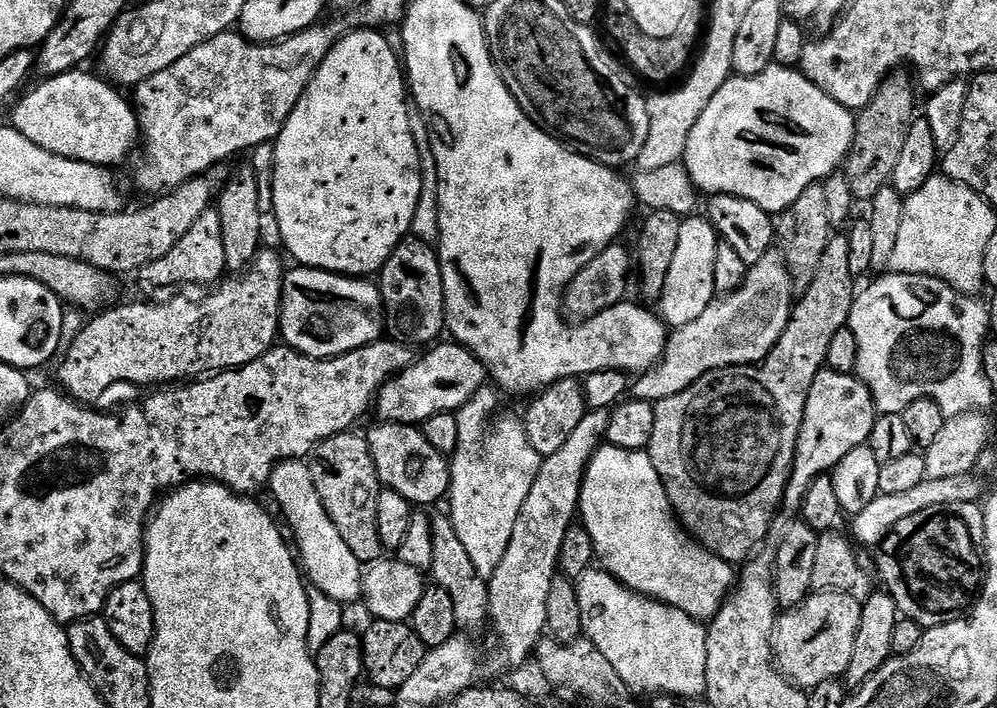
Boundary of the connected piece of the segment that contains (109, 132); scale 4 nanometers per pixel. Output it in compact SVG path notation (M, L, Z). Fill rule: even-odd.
M77 70L41 79L39 81L41 84L33 92L25 91L11 109L11 112L13 111L11 127L17 128L23 136L30 138L34 146L50 150L50 154L58 154L62 158L74 158L78 162L117 166L116 164L122 163L135 148L137 151L141 143L140 119L136 117L135 107L130 103L129 97L127 100L120 93L123 91L117 90L107 79L99 75L91 76L84 71L88 70Z

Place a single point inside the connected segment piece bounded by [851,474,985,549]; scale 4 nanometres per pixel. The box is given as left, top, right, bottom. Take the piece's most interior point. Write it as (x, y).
(872, 526)

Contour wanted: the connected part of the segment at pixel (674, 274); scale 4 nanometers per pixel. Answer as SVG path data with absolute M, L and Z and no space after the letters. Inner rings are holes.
M692 214L682 219L678 246L675 249L674 262L667 275L665 292L658 303L658 312L665 325L675 330L694 322L706 306L710 306L717 295L714 286L714 254L718 237L716 227L703 215Z

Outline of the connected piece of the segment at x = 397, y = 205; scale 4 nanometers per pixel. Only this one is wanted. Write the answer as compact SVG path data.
M352 30L343 36L330 50L330 54L318 66L310 86L302 94L298 106L286 118L286 126L274 141L276 153L272 156L272 211L276 224L280 227L280 236L284 239L283 251L296 259L297 265L306 268L320 268L324 272L334 272L353 278L372 278L394 254L396 247L409 235L414 222L414 210L418 210L418 198L422 198L422 186L426 179L424 168L420 165L420 148L416 145L416 136L412 133L412 116L408 113L410 96L406 83L406 73L401 57L390 50L385 33L380 30Z

